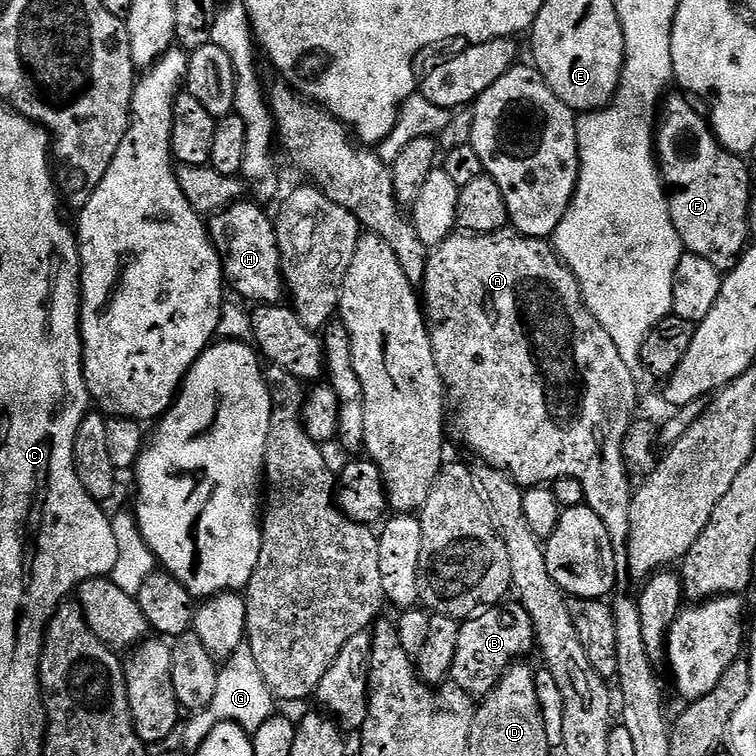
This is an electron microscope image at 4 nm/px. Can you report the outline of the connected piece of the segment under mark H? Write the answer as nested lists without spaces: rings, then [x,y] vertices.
[[[237,202],[231,208],[225,208],[211,217],[212,244],[220,251],[222,276],[227,287],[237,292],[244,300],[256,300],[260,306],[276,306],[281,303],[282,280],[278,273],[278,254],[276,233],[271,219],[262,213],[252,213],[244,205]]]

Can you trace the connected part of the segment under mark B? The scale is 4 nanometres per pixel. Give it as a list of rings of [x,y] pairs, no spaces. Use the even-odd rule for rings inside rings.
[[[489,607],[460,624],[450,680],[468,696],[487,696],[513,664],[524,658],[528,651],[533,651],[536,635],[524,608],[504,607]]]

